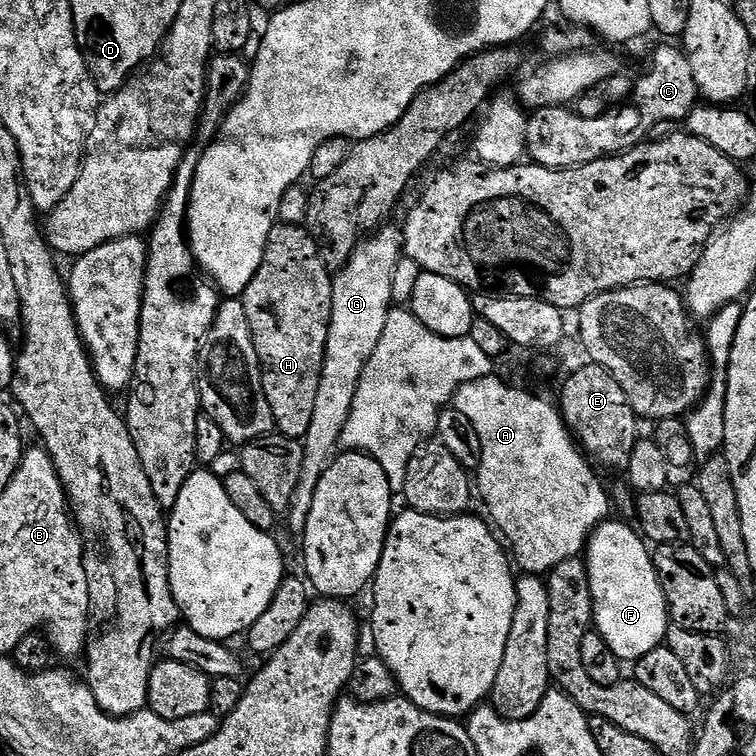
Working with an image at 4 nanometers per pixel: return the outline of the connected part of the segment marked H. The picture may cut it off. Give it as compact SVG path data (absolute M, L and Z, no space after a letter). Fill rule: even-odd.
M280 222L270 230L262 266L258 266L258 274L254 274L242 297L252 341L258 350L260 368L264 372L266 402L270 402L275 431L292 440L303 441L306 430L310 430L310 418L314 418L314 398L318 398L318 382L324 365L324 351L332 317L333 279L333 273L307 227Z

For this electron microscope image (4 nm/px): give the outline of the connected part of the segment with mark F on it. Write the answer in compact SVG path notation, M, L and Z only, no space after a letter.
M609 518L599 524L586 545L586 563L594 602L594 628L602 634L602 638L606 638L606 646L614 650L621 662L635 662L665 643L670 627L668 602L652 561L652 552L643 535L631 523L615 519Z

